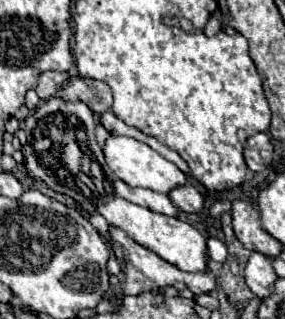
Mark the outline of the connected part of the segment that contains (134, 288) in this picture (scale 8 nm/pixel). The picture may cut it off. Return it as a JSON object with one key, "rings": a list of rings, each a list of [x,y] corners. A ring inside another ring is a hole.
{"rings":[[[109,224],[109,236],[107,236],[107,242],[111,246],[117,246],[123,250],[123,268],[125,268],[125,280],[123,280],[123,288],[121,292],[127,294],[127,296],[137,296],[137,294],[145,294],[145,292],[153,292],[153,290],[161,290],[165,292],[167,286],[175,286],[177,290],[183,290],[185,286],[195,294],[205,294],[205,292],[211,292],[215,288],[215,276],[211,270],[205,270],[205,272],[183,272],[179,270],[177,266],[165,262],[163,258],[159,258],[155,252],[147,250],[145,246],[137,244],[135,240],[131,240],[121,228],[117,226],[111,226]]]}

